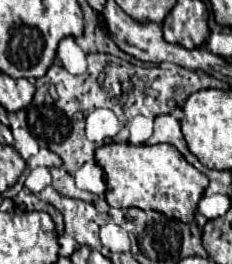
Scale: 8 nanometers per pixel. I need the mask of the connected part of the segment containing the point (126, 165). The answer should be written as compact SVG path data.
M109 143L95 151L97 163L105 171L107 179L107 203L109 207L129 209L139 207L143 211L159 211L167 217L191 223L197 203L209 185L209 179L199 173L191 163L183 161L183 155L168 143L156 145L131 145Z

